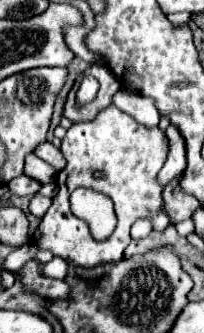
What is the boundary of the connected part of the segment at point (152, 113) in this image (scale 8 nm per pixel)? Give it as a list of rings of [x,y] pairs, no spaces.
[[[114,94],[112,96],[112,104],[120,110],[126,110],[128,114],[132,114],[138,122],[142,122],[144,126],[156,126],[160,120],[160,112],[154,106],[154,100],[146,98],[146,96],[132,96],[132,94]]]

